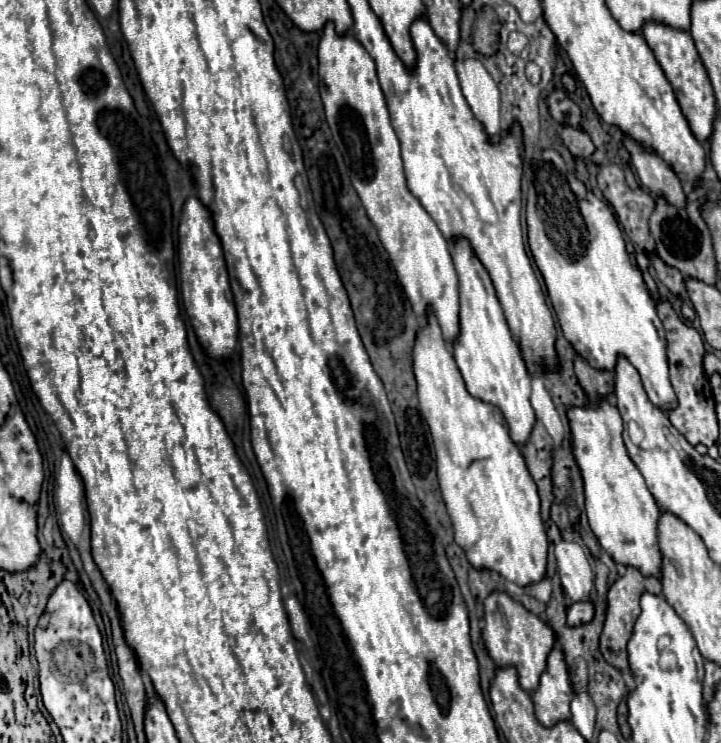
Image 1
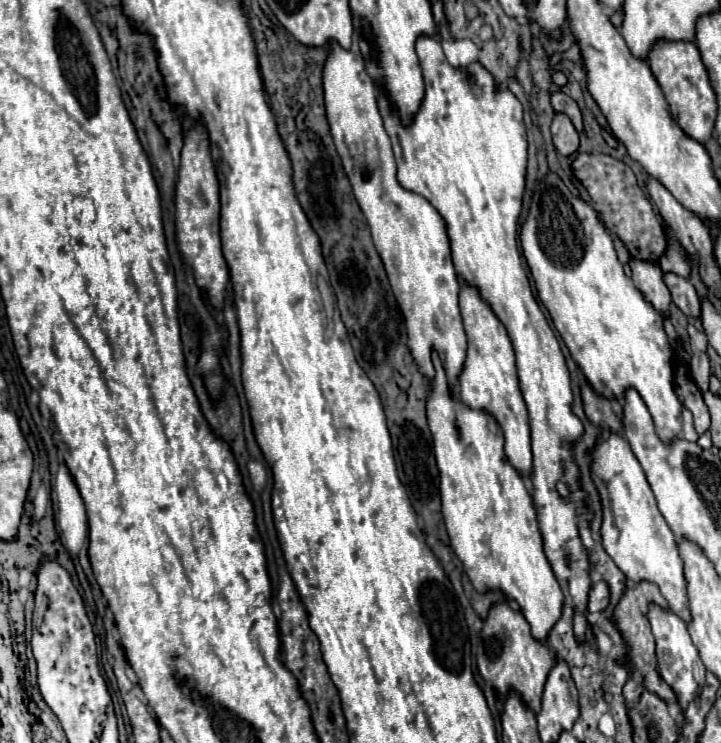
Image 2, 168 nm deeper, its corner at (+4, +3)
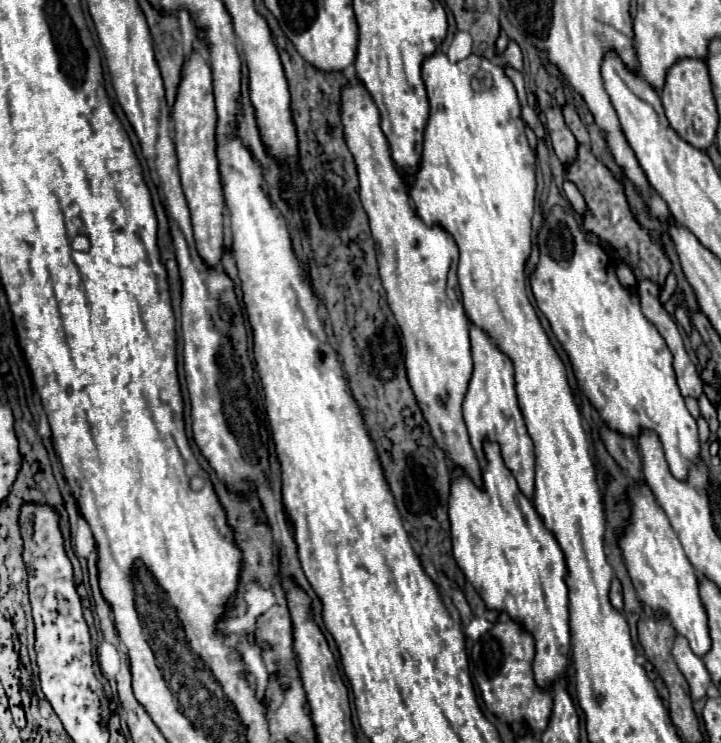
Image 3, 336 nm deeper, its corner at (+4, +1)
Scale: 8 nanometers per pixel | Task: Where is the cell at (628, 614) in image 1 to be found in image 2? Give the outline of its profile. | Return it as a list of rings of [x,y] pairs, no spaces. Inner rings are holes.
[[[639,582],[631,588],[627,588],[627,592],[623,594],[621,602],[617,604],[615,608],[615,614],[613,614],[613,620],[615,624],[619,626],[623,638],[627,640],[629,644],[629,654],[631,654],[631,662],[633,662],[633,670],[637,674],[643,676],[643,684],[647,690],[655,692],[657,696],[661,696],[667,704],[675,704],[677,698],[675,698],[675,692],[671,690],[671,686],[667,686],[667,682],[663,682],[663,678],[659,678],[659,668],[657,668],[657,654],[655,654],[655,638],[653,638],[653,632],[651,632],[651,624],[649,624],[649,618],[647,618],[647,608],[649,604],[657,604],[661,606],[663,610],[667,610],[667,600],[661,596],[659,588],[651,582]]]

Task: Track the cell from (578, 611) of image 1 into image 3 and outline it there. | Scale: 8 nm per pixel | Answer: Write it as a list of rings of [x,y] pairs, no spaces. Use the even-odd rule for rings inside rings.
[[[613,578],[613,582],[611,582],[609,600],[611,600],[611,606],[613,606],[615,610],[619,610],[619,612],[623,610],[623,594],[621,594],[621,584],[619,584],[617,578]]]

